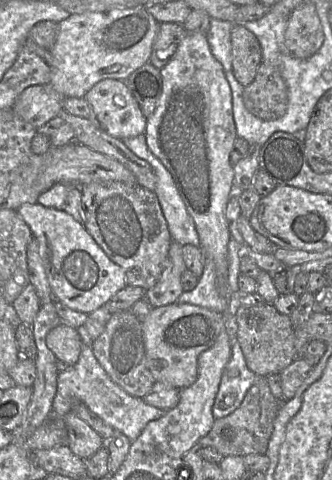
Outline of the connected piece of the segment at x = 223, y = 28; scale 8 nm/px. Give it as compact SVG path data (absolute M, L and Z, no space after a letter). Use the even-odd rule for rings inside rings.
M210 18L210 27L206 34L210 51L215 59L222 65L225 77L231 88L232 109L234 109L235 93L243 94L242 86L235 78L231 62L230 32L233 23Z

